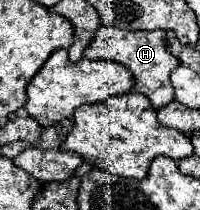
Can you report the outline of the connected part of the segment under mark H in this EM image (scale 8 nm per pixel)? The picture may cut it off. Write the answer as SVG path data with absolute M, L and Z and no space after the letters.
M102 24L98 28L98 32L96 32L96 38L86 48L84 56L94 58L94 60L106 58L106 60L124 64L132 72L132 76L136 80L136 84L134 84L136 92L144 94L156 110L174 100L174 88L170 84L170 72L174 68L178 68L180 62L178 62L176 56L172 56L168 52L168 48L166 48L166 32L164 30L132 32L132 30L120 30L120 28Z

